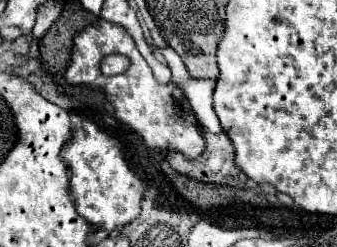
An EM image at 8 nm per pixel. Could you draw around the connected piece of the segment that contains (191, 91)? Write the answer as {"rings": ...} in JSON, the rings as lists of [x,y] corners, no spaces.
{"rings":[[[159,47],[159,51],[173,71],[171,81],[183,89],[183,93],[187,95],[187,99],[189,99],[189,103],[191,103],[197,119],[199,119],[199,123],[205,129],[209,129],[211,133],[223,133],[221,123],[213,111],[215,81],[213,79],[191,79],[187,75],[187,69],[183,67],[181,57],[171,47]]]}

